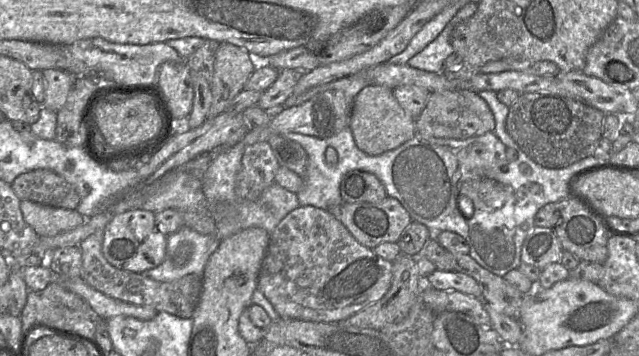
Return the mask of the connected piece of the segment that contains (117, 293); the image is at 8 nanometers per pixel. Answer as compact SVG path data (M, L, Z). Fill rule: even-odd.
M97 231L79 245L83 259L81 278L87 284L124 302L151 307L157 312L167 312L184 319L192 318L202 291L202 274L189 274L173 282L159 282L143 274L114 267L104 257L102 244L103 231Z

